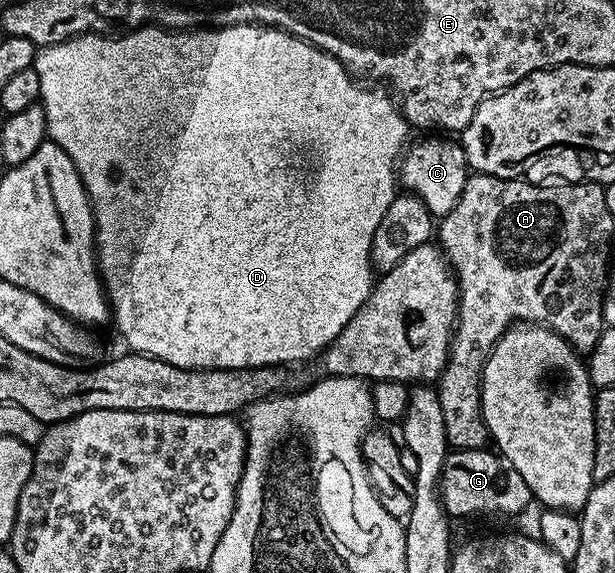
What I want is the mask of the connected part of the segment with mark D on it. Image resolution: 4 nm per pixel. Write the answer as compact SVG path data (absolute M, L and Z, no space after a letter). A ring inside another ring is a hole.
M243 22L237 26L190 30L169 30L155 24L145 24L137 29L121 33L119 36L82 34L78 38L68 38L53 46L39 47L34 65L40 81L40 102L46 112L48 138L58 143L66 152L66 156L70 156L70 160L74 160L74 168L78 168L78 176L86 188L92 205L92 215L96 225L96 265L100 271L100 281L104 283L104 293L107 294L110 303L111 321L113 323L116 321L116 330L124 337L124 342L128 345L125 347L129 351L145 354L158 360L166 360L166 364L174 364L178 368L187 370L252 370L255 366L308 364L336 339L338 332L342 332L342 328L346 328L346 324L350 324L354 312L358 312L358 308L362 308L362 304L370 296L374 285L372 264L374 232L378 229L382 216L386 216L386 208L390 208L392 199L398 193L398 163L402 157L402 151L409 141L408 121L400 113L399 105L393 101L387 89L357 80L349 74L346 67L337 58L330 56L325 50L317 50L316 47L298 36L287 34L285 30L279 30L277 26L261 26L250 22Z

